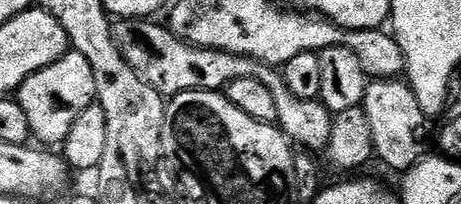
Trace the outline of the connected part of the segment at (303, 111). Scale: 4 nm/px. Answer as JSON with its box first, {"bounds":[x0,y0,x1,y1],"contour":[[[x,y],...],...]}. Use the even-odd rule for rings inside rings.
{"bounds":[111,18,333,154],"contour":[[[119,18],[114,21],[111,33],[117,42],[117,50],[137,70],[137,74],[153,90],[165,98],[182,92],[217,92],[226,89],[237,78],[253,78],[269,86],[269,94],[277,102],[278,127],[282,128],[292,145],[312,154],[324,151],[331,134],[333,114],[319,100],[297,98],[289,86],[285,86],[282,75],[274,67],[261,64],[248,56],[229,54],[212,48],[199,48],[195,44],[186,44],[172,34],[170,27],[154,24],[151,18]]]}

